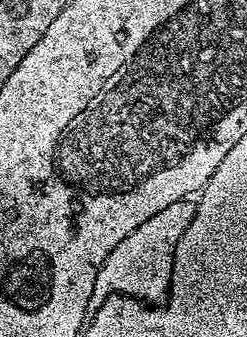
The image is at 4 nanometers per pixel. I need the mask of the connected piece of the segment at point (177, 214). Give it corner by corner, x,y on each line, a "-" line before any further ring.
192,199
170,203
170,207
146,219
142,227
130,231
130,235
126,235
126,239
122,239
122,243
118,243
110,255
106,255
98,271
98,279
94,279
94,295
90,295
88,304
89,314
98,312
110,295
119,293
127,297
139,297
158,307
167,307
170,304
170,288
175,288
172,281
174,251
178,247
178,239
182,239
186,227
190,227
195,210
196,201

